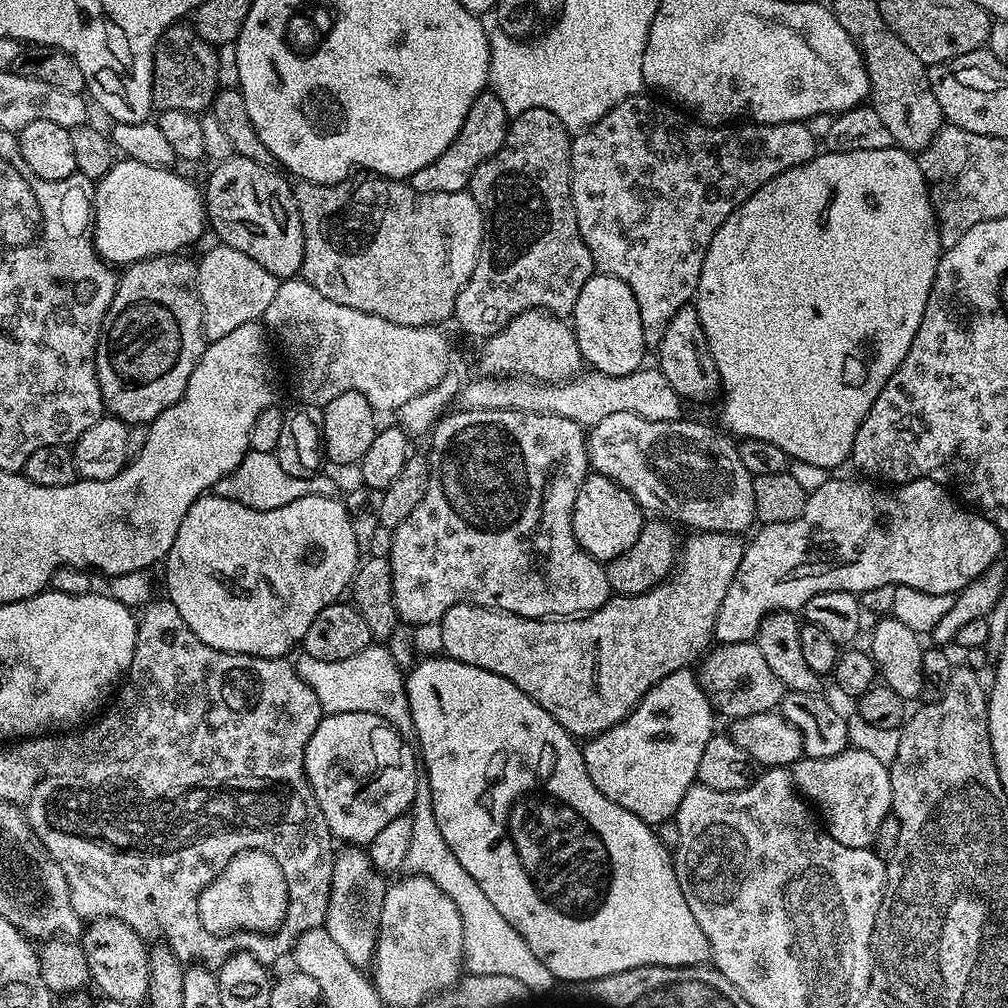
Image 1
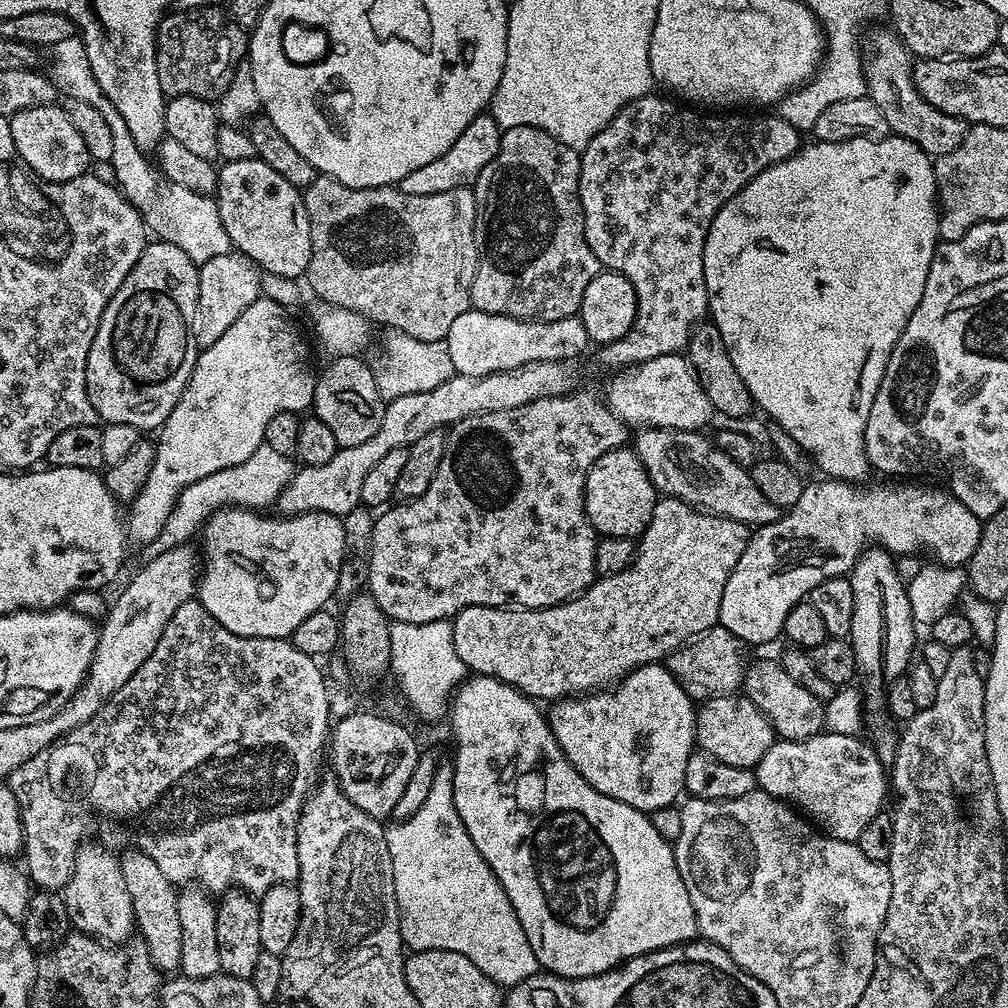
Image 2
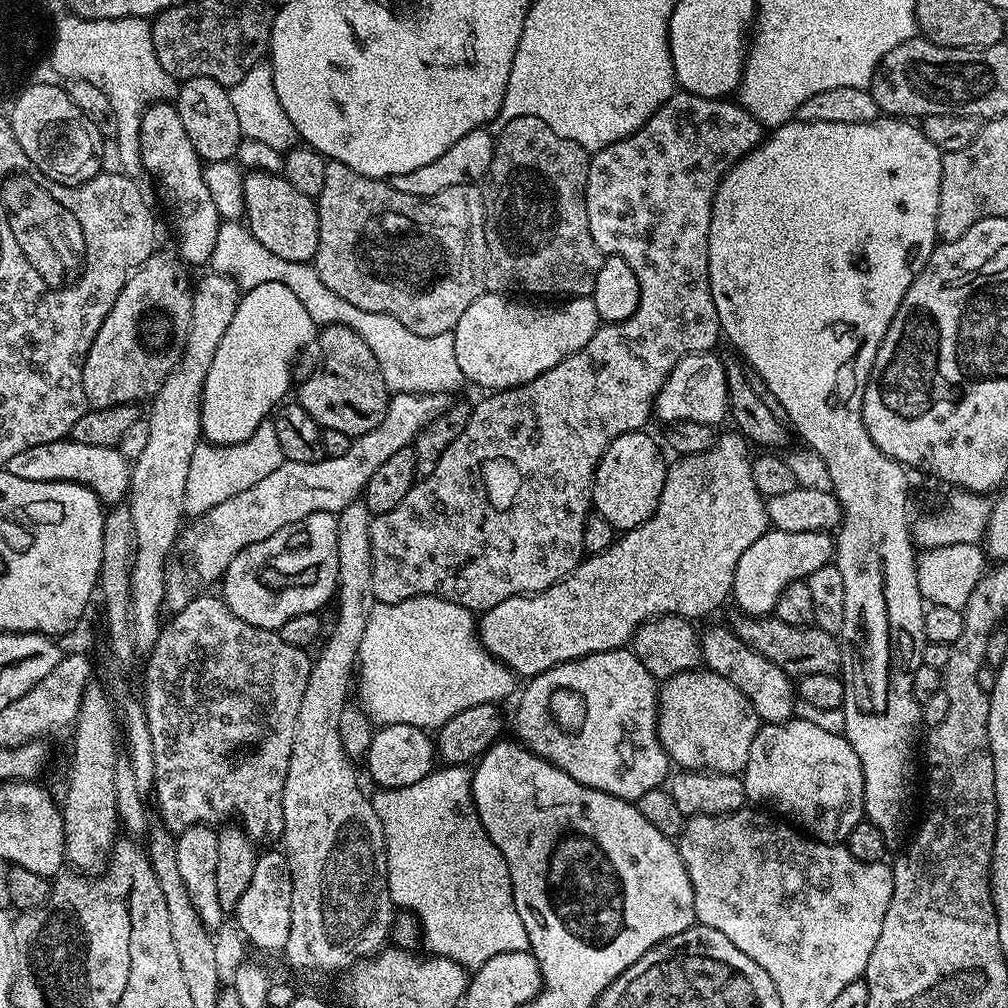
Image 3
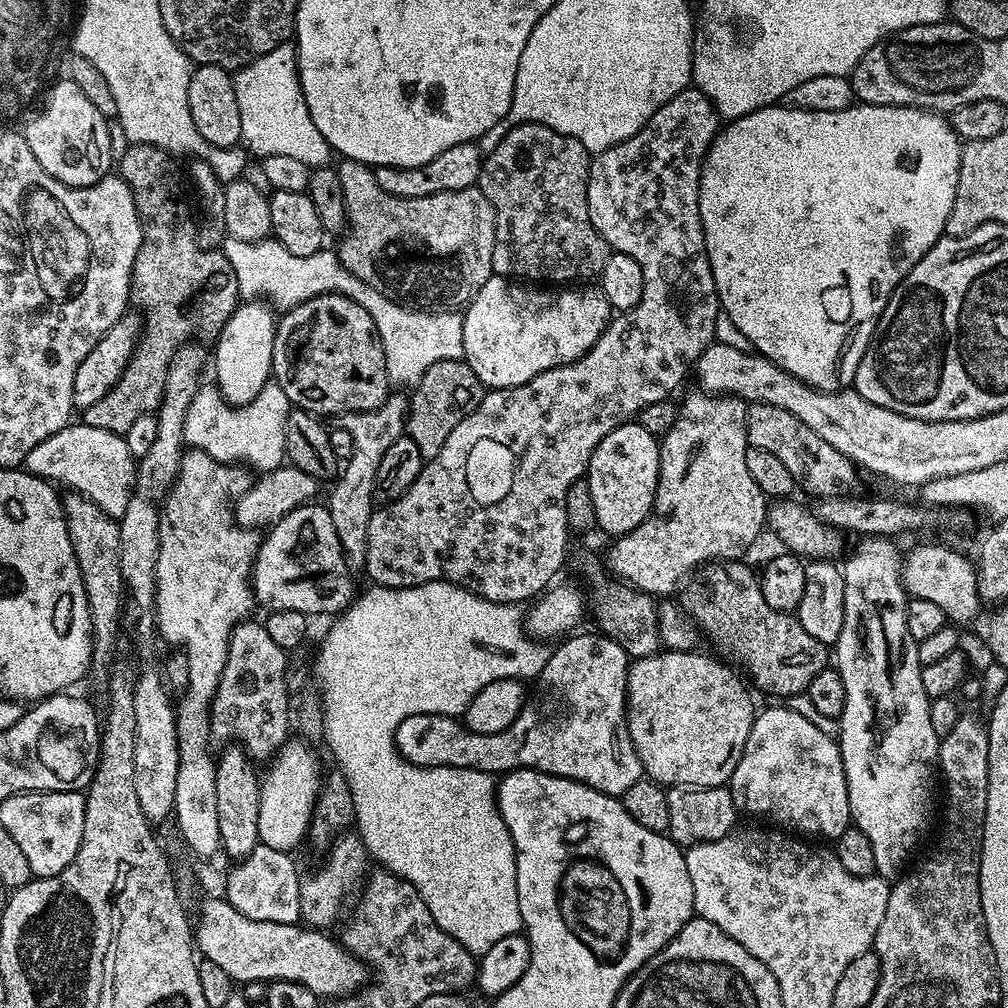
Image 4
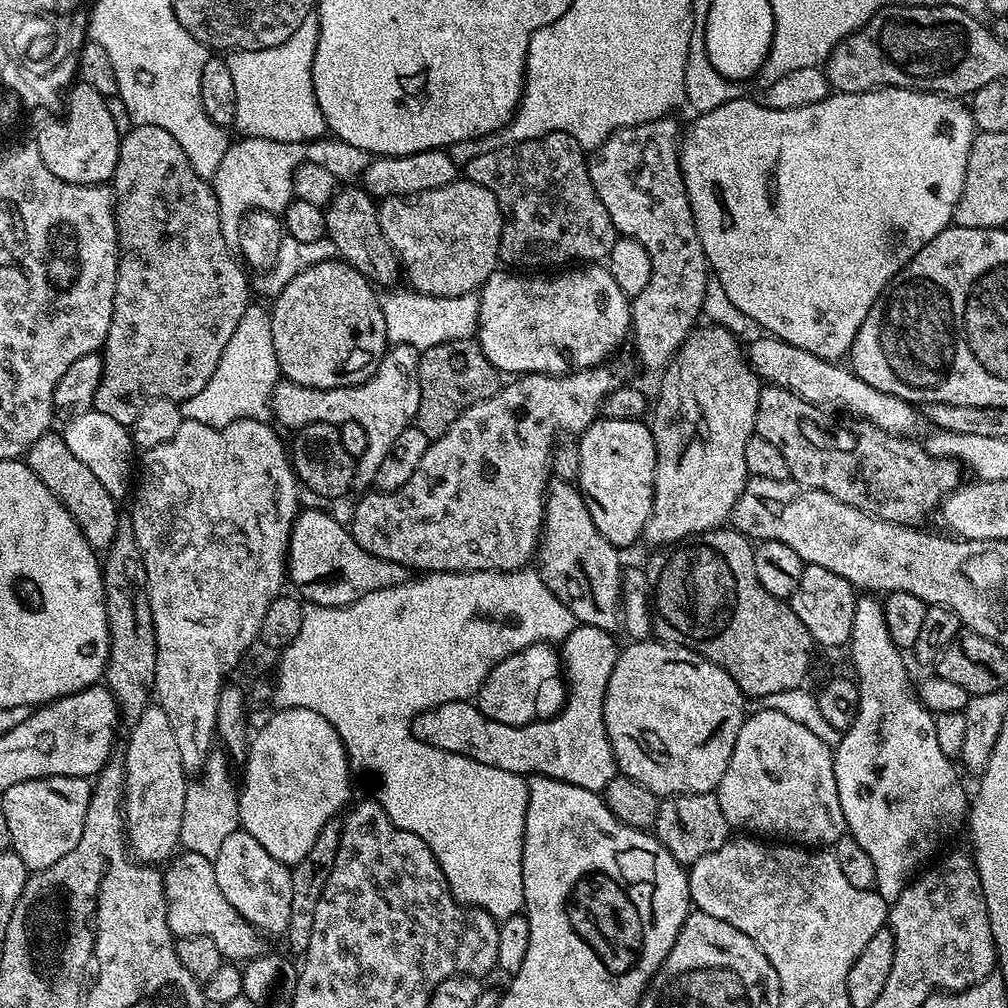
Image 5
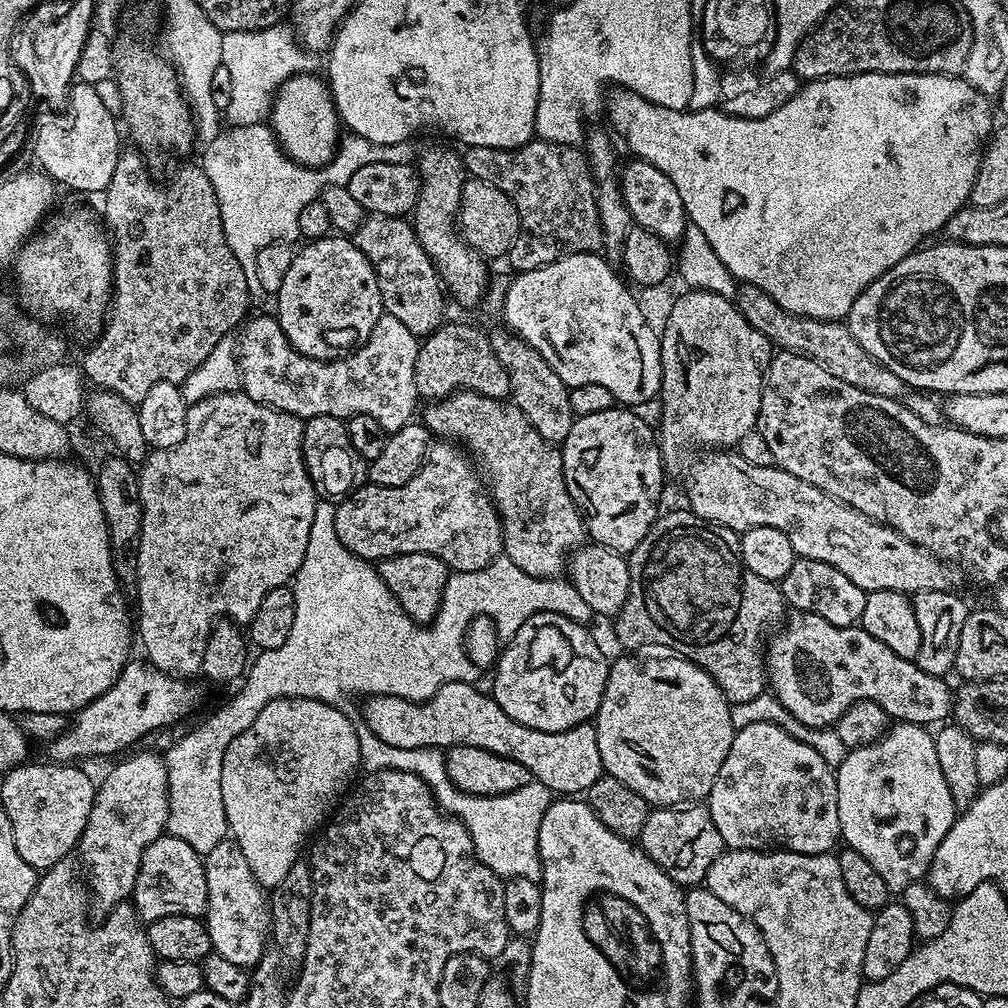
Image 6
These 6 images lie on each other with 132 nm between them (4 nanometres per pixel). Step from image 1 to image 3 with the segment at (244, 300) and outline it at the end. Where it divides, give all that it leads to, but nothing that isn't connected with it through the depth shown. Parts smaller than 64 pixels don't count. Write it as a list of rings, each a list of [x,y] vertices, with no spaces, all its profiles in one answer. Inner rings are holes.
[[[209,271],[207,275],[202,277],[200,281],[195,281],[192,290],[190,330],[180,364],[168,375],[166,382],[162,382],[162,386],[150,401],[152,409],[146,413],[146,419],[150,426],[150,438],[147,440],[142,454],[138,454],[138,458],[131,461],[131,476],[126,497],[132,519],[132,542],[134,545],[132,572],[129,574],[130,598],[132,599],[134,642],[136,643],[136,651],[140,654],[150,653],[160,637],[162,627],[160,612],[165,611],[166,569],[170,563],[168,555],[171,554],[175,544],[177,547],[182,536],[180,523],[186,520],[184,511],[186,474],[190,471],[190,458],[194,458],[194,450],[202,436],[200,431],[202,390],[206,382],[206,374],[210,374],[210,362],[214,362],[214,350],[218,350],[218,342],[222,342],[222,334],[226,334],[227,328],[230,327],[230,321],[234,319],[234,310],[238,310],[238,302],[242,295],[240,287],[229,276],[223,276],[213,271]]]

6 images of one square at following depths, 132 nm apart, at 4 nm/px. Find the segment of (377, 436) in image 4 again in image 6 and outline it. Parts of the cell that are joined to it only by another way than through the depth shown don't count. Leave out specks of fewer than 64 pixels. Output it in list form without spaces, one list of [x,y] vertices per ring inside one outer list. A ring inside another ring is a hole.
[[[275,315],[256,316],[243,321],[240,337],[235,337],[236,365],[240,371],[240,388],[243,395],[254,402],[277,408],[280,412],[294,414],[301,418],[310,416],[338,416],[347,418],[354,414],[370,414],[389,432],[397,432],[412,419],[418,397],[414,382],[414,362],[418,358],[421,341],[398,318],[383,315],[378,318],[374,330],[363,344],[334,360],[315,360],[304,356],[286,338]]]

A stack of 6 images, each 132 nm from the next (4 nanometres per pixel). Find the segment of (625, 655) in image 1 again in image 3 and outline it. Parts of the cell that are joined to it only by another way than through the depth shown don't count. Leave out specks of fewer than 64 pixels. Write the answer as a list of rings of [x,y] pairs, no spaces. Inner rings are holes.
[[[729,430],[728,433],[717,435],[715,442],[707,448],[705,452],[699,452],[693,456],[682,456],[667,465],[664,474],[664,485],[662,494],[658,498],[656,513],[646,522],[642,522],[637,528],[629,528],[623,534],[617,535],[616,541],[606,550],[602,550],[593,556],[585,555],[580,561],[580,565],[575,568],[565,580],[560,580],[554,586],[550,586],[541,592],[533,592],[531,596],[515,596],[506,598],[506,602],[498,602],[490,611],[483,613],[478,620],[478,635],[480,642],[485,650],[493,656],[494,659],[500,660],[507,664],[517,677],[531,678],[550,670],[559,664],[565,664],[571,660],[577,660],[590,654],[602,654],[606,650],[623,648],[632,639],[632,635],[640,629],[650,618],[657,616],[683,616],[685,618],[697,618],[696,616],[708,616],[715,608],[720,608],[732,594],[732,583],[734,582],[734,570],[738,566],[738,558],[746,554],[749,546],[754,546],[762,534],[770,531],[768,522],[768,505],[765,497],[760,495],[758,486],[754,486],[752,477],[752,460],[748,456],[749,441],[745,440],[739,432]]]

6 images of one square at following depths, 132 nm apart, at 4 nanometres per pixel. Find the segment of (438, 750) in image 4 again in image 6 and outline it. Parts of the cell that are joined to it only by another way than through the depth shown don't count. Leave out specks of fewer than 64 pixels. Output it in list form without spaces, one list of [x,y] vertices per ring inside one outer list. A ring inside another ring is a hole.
[[[446,682],[432,695],[429,700],[407,700],[397,696],[369,696],[363,701],[364,720],[363,727],[375,734],[377,740],[386,742],[389,746],[400,747],[402,750],[428,747],[449,750],[454,747],[470,746],[480,747],[482,750],[492,751],[502,758],[513,759],[520,762],[530,772],[535,783],[546,786],[553,794],[584,794],[598,778],[605,775],[602,758],[598,754],[598,738],[596,729],[591,723],[579,724],[570,730],[561,732],[543,732],[534,730],[530,726],[522,726],[514,722],[498,706],[498,702],[487,691],[479,692],[475,683]]]

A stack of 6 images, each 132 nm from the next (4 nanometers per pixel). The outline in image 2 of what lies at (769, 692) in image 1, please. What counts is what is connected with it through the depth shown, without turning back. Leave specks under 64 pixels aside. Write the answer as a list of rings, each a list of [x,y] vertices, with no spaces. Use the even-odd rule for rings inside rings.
[[[717,626],[676,649],[667,657],[666,667],[675,676],[678,686],[682,686],[682,690],[686,690],[694,702],[703,702],[715,696],[730,696],[744,682],[744,648],[745,645],[734,634],[730,634],[730,630]]]

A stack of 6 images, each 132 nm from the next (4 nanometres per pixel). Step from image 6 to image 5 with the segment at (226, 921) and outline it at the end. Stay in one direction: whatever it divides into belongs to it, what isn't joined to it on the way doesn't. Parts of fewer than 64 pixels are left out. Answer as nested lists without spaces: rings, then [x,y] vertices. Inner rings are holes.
[[[238,830],[234,834],[229,834],[226,842],[222,842],[222,850],[212,860],[214,874],[218,878],[218,890],[226,894],[226,902],[246,918],[246,922],[261,933],[268,932],[287,933],[288,923],[290,922],[290,906],[294,898],[294,886],[292,885],[292,874],[289,865],[278,862],[262,846],[258,846],[258,838],[254,838],[250,833]]]

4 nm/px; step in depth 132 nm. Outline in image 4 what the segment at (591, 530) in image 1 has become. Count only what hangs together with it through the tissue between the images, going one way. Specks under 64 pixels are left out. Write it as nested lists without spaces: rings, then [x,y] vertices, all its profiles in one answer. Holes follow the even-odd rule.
[[[629,422],[618,426],[594,450],[588,463],[586,479],[590,486],[590,498],[594,498],[594,514],[597,529],[602,533],[609,532],[609,537],[625,536],[630,530],[637,528],[652,512],[654,494],[660,477],[660,440],[650,434],[650,430],[642,430],[639,422]]]

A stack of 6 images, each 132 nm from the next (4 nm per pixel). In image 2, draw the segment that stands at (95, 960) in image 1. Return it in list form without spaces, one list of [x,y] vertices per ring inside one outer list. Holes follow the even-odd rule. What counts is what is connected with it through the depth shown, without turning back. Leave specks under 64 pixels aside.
[[[88,842],[77,848],[72,861],[72,877],[62,889],[64,905],[71,927],[77,933],[109,946],[119,946],[133,935],[135,912],[117,853],[104,852],[103,846],[96,843],[100,842]]]

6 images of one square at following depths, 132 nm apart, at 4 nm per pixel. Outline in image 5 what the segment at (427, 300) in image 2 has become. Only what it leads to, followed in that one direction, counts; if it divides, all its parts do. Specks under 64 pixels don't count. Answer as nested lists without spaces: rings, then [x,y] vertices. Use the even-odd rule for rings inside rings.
[[[457,178],[446,186],[420,192],[411,199],[398,196],[381,199],[378,215],[382,234],[400,260],[403,279],[412,283],[409,284],[411,291],[427,296],[461,296],[476,292],[497,271],[504,214],[486,186],[467,178]]]

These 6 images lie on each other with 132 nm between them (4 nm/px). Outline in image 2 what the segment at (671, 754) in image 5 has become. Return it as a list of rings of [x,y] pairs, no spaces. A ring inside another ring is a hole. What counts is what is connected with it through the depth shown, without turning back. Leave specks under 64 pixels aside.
[[[743,694],[715,696],[696,708],[696,743],[699,751],[718,758],[730,766],[755,769],[774,742],[772,723]]]

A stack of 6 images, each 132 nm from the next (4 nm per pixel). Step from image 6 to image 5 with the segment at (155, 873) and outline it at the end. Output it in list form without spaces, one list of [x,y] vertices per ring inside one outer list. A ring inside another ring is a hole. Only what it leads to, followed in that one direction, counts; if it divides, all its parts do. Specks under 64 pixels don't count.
[[[187,850],[181,851],[163,869],[162,875],[164,893],[168,899],[166,922],[170,926],[173,937],[209,936],[214,938],[218,950],[228,962],[247,962],[256,956],[265,955],[265,937],[248,924],[246,918],[242,918],[242,914],[238,914],[234,906],[230,906],[230,902],[226,902],[226,894],[218,890],[218,878],[214,874],[214,866],[209,857]]]

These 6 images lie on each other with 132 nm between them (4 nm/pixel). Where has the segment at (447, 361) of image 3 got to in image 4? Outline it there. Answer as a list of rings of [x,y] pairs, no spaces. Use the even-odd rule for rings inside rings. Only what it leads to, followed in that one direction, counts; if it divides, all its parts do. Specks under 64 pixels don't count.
[[[228,236],[223,241],[222,251],[226,262],[230,262],[230,267],[234,269],[234,278],[238,278],[238,290],[245,301],[260,300],[263,298],[267,303],[280,310],[287,310],[306,302],[315,296],[321,296],[327,292],[337,292],[362,306],[370,318],[378,326],[378,338],[382,342],[382,350],[386,354],[386,370],[389,381],[393,385],[408,384],[414,386],[434,366],[434,362],[443,360],[464,359],[464,347],[462,346],[462,326],[464,325],[463,315],[456,310],[413,310],[405,308],[403,304],[396,304],[386,294],[378,294],[374,286],[366,286],[362,278],[354,278],[346,266],[342,266],[339,255],[335,251],[321,250],[314,254],[299,256],[290,254],[286,246],[282,246],[274,238],[259,240],[258,242],[242,242],[239,238]]]

